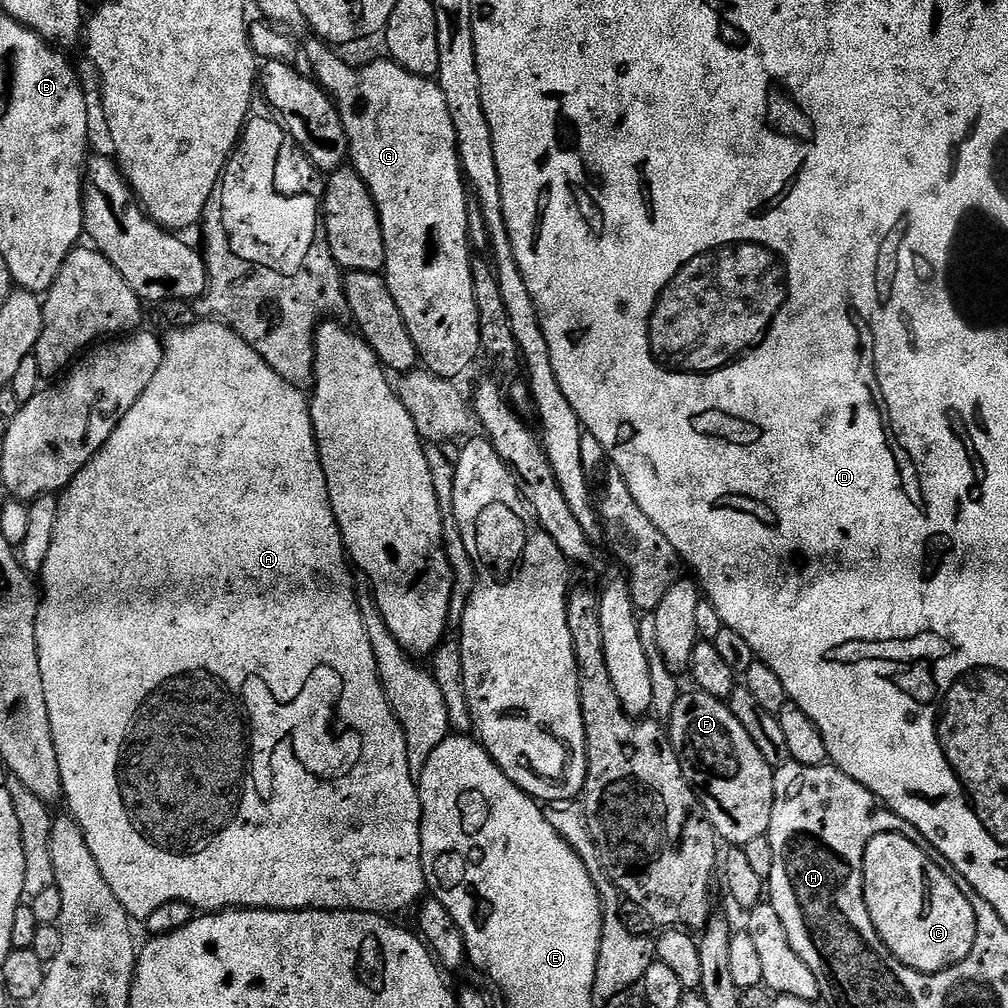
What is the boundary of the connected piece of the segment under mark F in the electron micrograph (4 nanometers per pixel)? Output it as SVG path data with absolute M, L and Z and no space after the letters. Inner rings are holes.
M699 690L691 691L681 691L672 711L670 735L680 756L684 777L698 793L713 833L721 841L729 840L727 843L732 846L767 836L774 810L773 765L762 758L762 750L754 746L754 738L746 734L742 722L734 718L725 701Z

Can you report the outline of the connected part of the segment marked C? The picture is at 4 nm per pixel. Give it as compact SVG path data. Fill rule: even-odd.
M883 832L875 835L867 844L866 857L863 858L864 897L867 908L870 910L871 921L877 926L884 944L895 954L896 960L902 961L904 965L910 966L912 969L932 975L956 965L969 956L970 950L974 946L974 939L977 938L977 920L971 897L967 893L965 895L962 892L963 887L958 882L957 885L920 847L922 846L917 841L906 838L900 832Z

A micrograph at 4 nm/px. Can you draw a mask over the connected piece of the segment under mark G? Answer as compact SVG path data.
M312 38L308 44L308 60L312 63L312 68L318 84L328 94L334 97L336 106L339 109L342 126L345 128L348 139L348 151L350 153L351 167L366 182L370 190L372 200L376 208L380 211L380 225L382 226L382 238L386 246L386 258L384 259L383 275L388 282L390 294L394 294L394 302L398 302L398 310L410 330L410 338L414 338L414 346L422 361L423 367L436 376L441 376L450 381L455 381L456 376L460 376L476 360L476 355L481 355L480 327L478 326L478 310L474 300L474 282L471 278L472 261L474 253L468 245L468 204L470 208L470 192L466 187L464 171L460 169L460 155L456 149L456 135L454 134L454 122L450 122L450 110L446 110L446 98L442 98L442 90L435 79L427 76L418 76L397 64L391 58L384 60L372 60L369 64L364 64L361 68L351 68L348 64L343 64L332 52L325 41L319 38Z

